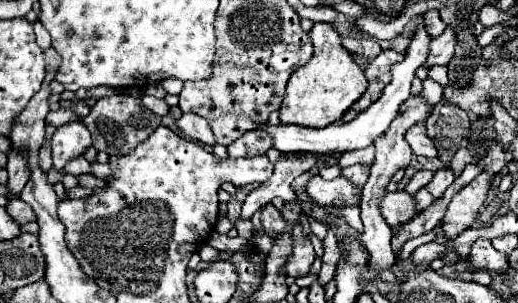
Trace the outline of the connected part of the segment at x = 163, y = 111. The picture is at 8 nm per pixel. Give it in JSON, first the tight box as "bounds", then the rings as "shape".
{"bounds":[141,95,169,117],"shape":[[[145,95],[145,97],[141,97],[141,101],[143,101],[151,111],[155,111],[155,113],[161,115],[161,117],[165,117],[165,115],[169,113],[169,105],[167,105],[165,99],[157,99],[157,97]]]}

